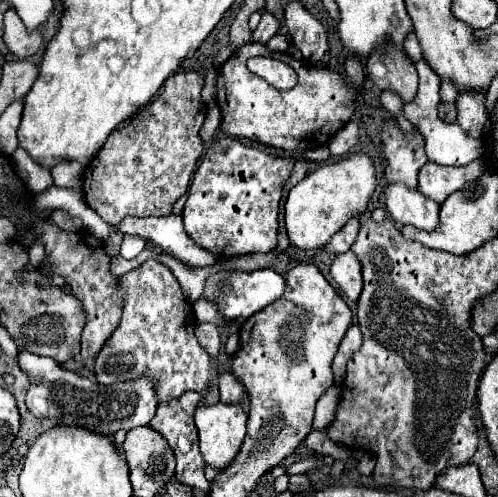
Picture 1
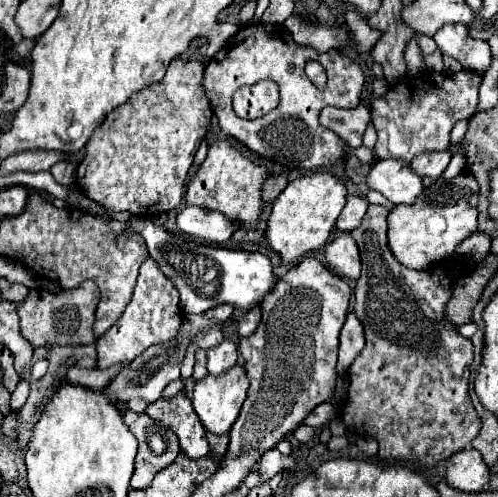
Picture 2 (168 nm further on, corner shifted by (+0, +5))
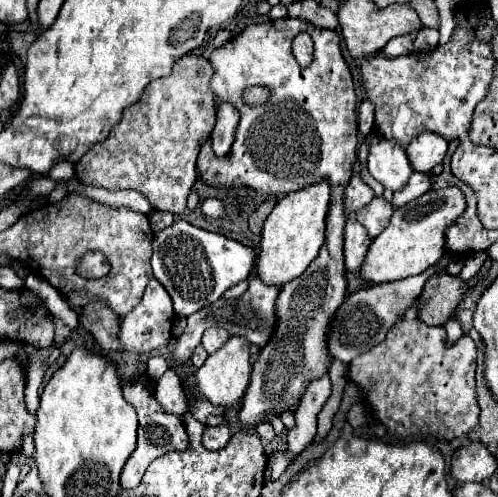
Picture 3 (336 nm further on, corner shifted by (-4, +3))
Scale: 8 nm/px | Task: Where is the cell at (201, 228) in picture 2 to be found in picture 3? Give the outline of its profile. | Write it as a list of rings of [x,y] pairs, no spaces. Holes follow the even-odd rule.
[[[206,197],[206,199],[202,201],[202,205],[200,205],[200,211],[202,211],[204,217],[214,217],[214,219],[224,217],[224,207],[222,207],[222,203],[220,203],[218,199],[214,199],[214,197]]]

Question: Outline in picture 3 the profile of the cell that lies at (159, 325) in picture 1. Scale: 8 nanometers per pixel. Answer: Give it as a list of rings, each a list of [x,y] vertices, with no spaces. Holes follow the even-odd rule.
[[[150,279],[142,301],[122,319],[120,323],[120,345],[124,353],[130,355],[150,355],[154,353],[154,349],[158,349],[158,343],[170,343],[172,339],[172,321],[176,319],[174,307],[172,307],[172,299],[168,295],[168,291],[160,285],[160,281]]]

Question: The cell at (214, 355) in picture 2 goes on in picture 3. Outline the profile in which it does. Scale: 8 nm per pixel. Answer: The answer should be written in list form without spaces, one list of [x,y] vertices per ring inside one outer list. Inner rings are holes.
[[[210,327],[204,337],[202,337],[202,345],[208,351],[208,355],[216,353],[216,349],[220,349],[220,345],[224,345],[224,341],[228,341],[228,331],[220,329],[220,327]]]

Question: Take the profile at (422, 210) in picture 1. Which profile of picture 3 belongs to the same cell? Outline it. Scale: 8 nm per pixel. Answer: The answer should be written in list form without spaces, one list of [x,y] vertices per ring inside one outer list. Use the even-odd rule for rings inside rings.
[[[372,135],[370,153],[368,153],[368,171],[382,183],[384,189],[396,193],[402,191],[414,173],[406,151],[392,139]]]

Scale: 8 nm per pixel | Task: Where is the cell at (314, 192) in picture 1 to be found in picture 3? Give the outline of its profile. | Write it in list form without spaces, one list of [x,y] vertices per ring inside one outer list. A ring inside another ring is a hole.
[[[318,181],[302,191],[292,191],[284,195],[274,211],[264,221],[262,241],[260,241],[260,257],[258,257],[258,275],[266,285],[284,285],[296,277],[300,277],[312,259],[318,255],[324,233],[326,233],[326,217],[330,209],[330,183]]]

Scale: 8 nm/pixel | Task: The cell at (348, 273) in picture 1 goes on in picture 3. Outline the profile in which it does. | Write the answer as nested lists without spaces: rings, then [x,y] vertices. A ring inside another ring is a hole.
[[[348,221],[344,229],[344,265],[348,271],[360,271],[368,255],[370,239],[358,221]]]

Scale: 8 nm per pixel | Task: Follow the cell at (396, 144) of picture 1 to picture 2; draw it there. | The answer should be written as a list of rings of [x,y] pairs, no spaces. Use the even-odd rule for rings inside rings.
[[[422,71],[414,77],[402,77],[398,83],[390,85],[388,91],[382,97],[372,95],[372,125],[376,127],[378,141],[374,147],[376,157],[380,159],[400,159],[404,163],[412,161],[412,155],[418,155],[420,151],[442,151],[450,145],[450,131],[456,121],[470,119],[478,111],[478,87],[482,79],[480,75],[472,71],[458,71],[454,75],[450,73],[436,73],[436,71]]]

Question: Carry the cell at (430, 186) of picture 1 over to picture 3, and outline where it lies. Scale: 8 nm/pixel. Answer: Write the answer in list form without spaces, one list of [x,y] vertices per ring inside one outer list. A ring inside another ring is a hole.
[[[422,133],[406,147],[406,155],[414,171],[430,173],[446,155],[446,141],[434,133]]]

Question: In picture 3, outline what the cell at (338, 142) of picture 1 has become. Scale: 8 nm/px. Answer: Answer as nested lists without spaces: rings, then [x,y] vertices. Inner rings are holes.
[[[362,101],[358,109],[358,131],[362,137],[372,133],[374,127],[374,105],[370,101]]]

